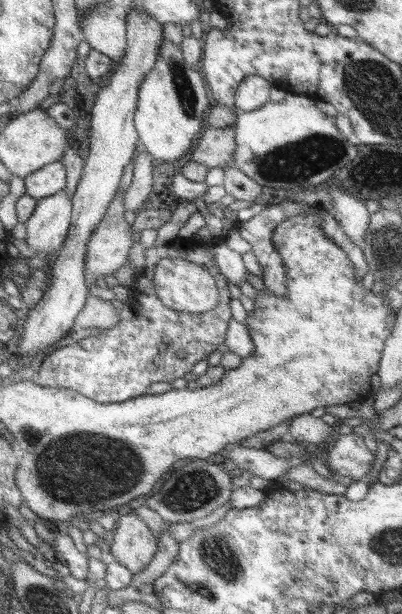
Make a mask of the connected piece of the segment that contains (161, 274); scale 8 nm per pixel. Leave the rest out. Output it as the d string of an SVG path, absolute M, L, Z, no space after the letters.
M164 258L156 264L153 275L157 298L168 309L188 314L201 314L219 304L219 289L214 276L205 267L186 258Z

